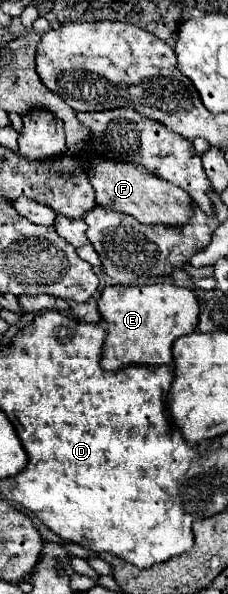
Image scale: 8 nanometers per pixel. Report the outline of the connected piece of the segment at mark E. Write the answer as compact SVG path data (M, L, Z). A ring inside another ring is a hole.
M167 282L145 286L107 286L99 298L99 312L107 322L103 346L105 370L123 366L167 366L173 362L173 342L197 330L199 300L191 288Z

